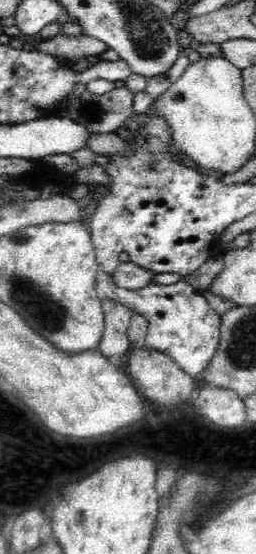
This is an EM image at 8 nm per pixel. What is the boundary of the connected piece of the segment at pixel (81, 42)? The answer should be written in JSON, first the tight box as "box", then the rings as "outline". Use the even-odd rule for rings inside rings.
{"box":[28,33,108,61],"outline":[[[59,33],[57,36],[35,41],[31,39],[28,44],[33,46],[33,50],[42,52],[52,57],[63,58],[64,61],[71,61],[71,58],[81,58],[87,56],[98,56],[108,46],[100,40],[89,38],[88,36],[77,35],[70,36],[65,33]]]}

